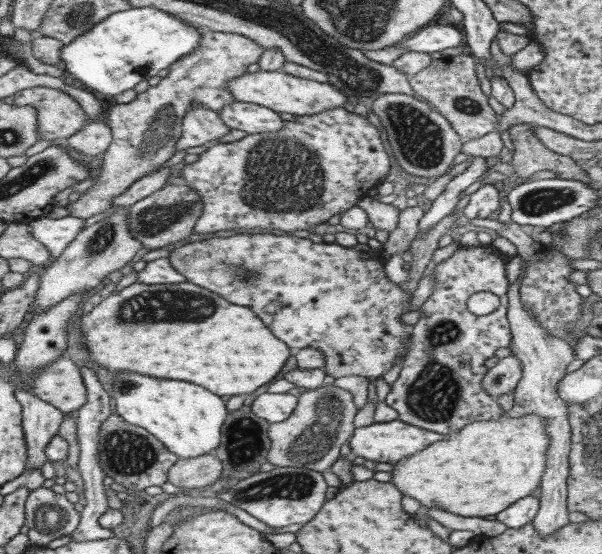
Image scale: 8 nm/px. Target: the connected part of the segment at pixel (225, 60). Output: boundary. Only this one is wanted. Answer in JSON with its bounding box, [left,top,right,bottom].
[69,30,264,219]

